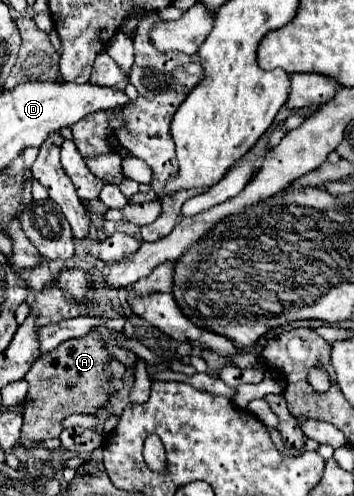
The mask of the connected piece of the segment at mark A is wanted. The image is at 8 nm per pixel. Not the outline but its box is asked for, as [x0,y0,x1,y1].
[22,333,126,441]

